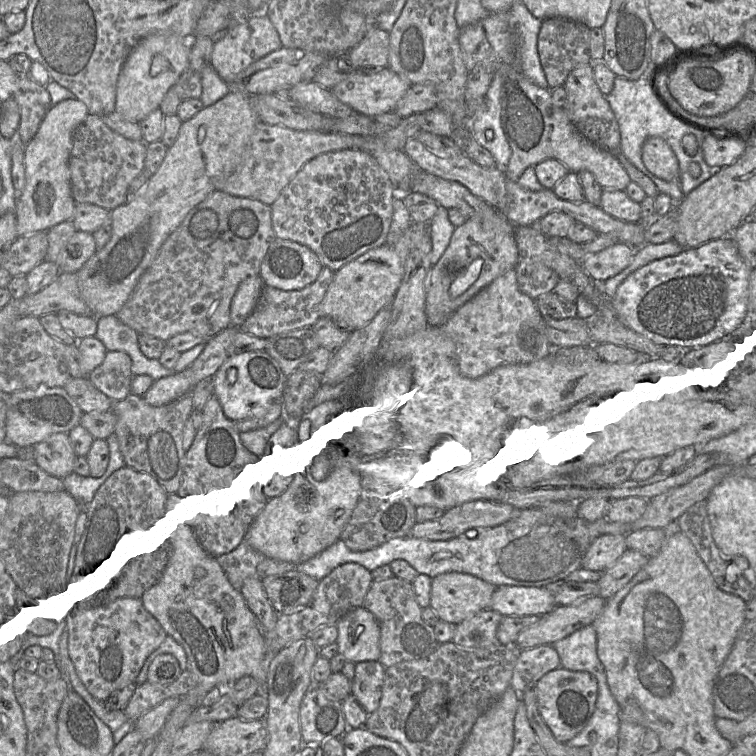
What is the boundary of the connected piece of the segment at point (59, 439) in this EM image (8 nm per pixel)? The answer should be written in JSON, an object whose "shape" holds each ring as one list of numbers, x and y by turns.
{"shape":[[51,434,35,444,34,460,48,475,60,480,74,472,77,462,68,434]]}

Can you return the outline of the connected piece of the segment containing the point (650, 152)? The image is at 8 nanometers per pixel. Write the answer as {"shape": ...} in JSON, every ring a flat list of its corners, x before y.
{"shape":[[653,136,645,140,642,146,642,161,656,177,665,181,678,181,678,159,663,138]]}

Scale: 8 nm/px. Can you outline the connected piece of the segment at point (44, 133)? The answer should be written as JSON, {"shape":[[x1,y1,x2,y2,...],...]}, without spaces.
{"shape":[[69,98,52,105,44,116,36,134,25,147,25,188,16,203,18,237,47,231,73,218,76,202,70,183,69,159,76,128,89,114,86,105]]}

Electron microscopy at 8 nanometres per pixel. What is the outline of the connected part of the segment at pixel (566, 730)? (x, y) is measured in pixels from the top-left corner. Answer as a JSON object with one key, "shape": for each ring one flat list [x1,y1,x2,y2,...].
{"shape":[[559,667,543,675,534,688,541,717,558,742,566,743,575,737,586,726,595,710,598,683,589,672]]}

